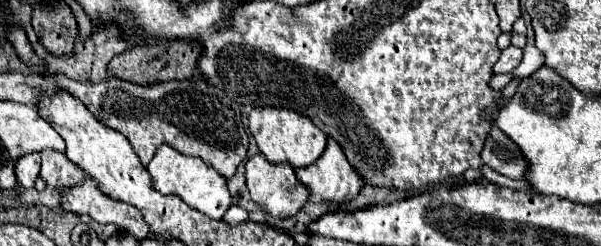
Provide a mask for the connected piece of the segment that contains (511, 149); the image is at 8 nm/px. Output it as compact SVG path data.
M490 129L490 133L486 135L482 147L482 161L510 179L522 179L526 171L526 161L520 149L500 129Z

